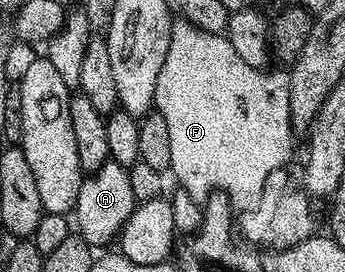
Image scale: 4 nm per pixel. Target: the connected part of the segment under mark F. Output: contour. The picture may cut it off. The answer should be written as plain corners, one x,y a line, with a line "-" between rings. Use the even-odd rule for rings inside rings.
187,19
173,20
170,51
166,51
166,63
158,71
154,109
166,119
170,131
171,176
180,180
179,188
196,202
203,203
219,191
237,210
253,209
262,199
270,171
278,171
293,160
288,73
271,73
245,63
223,32
208,33

